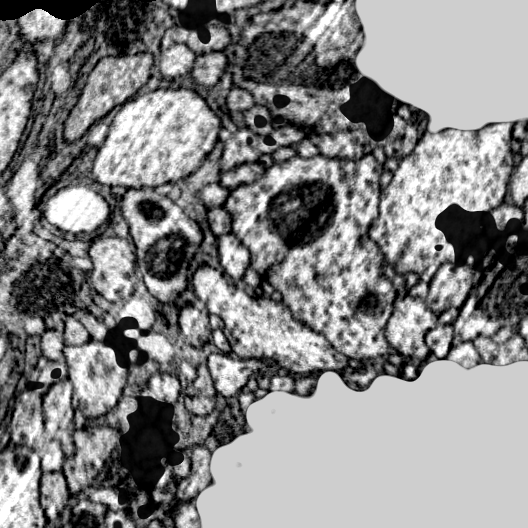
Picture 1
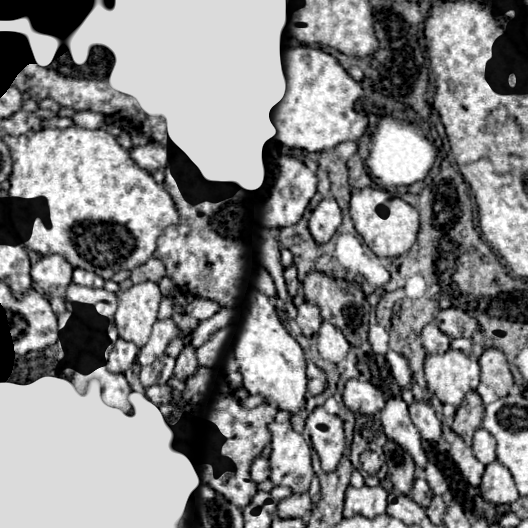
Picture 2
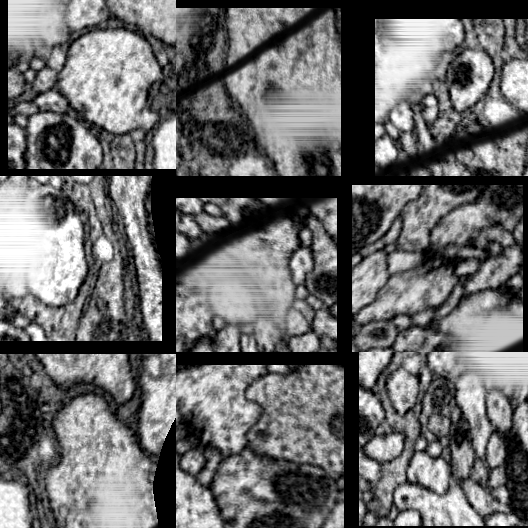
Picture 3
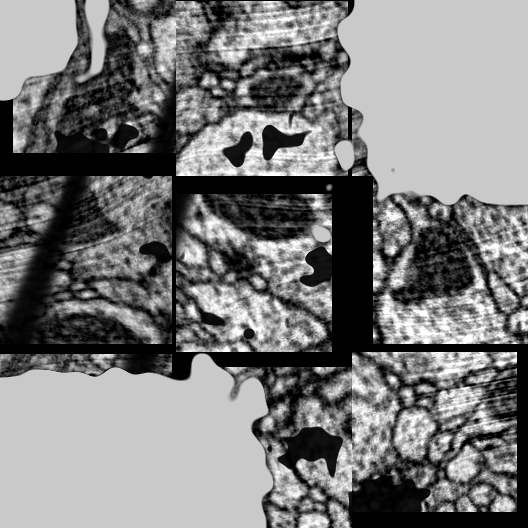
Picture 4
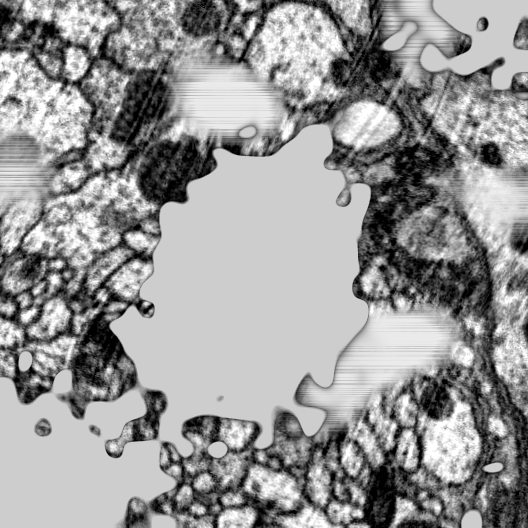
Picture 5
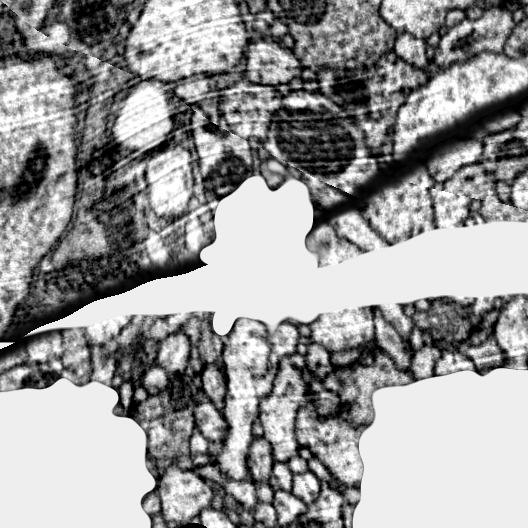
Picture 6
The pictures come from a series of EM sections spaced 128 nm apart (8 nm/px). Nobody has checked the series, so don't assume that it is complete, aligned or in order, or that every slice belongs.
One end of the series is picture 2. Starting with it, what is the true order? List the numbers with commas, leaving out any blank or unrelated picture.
2, 3, 5, 6, 4, 1

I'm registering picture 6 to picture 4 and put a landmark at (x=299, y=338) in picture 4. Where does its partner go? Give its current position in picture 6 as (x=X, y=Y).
(x=364, y=320)

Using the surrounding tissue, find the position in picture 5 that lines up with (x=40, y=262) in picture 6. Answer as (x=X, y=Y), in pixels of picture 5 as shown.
(x=484, y=261)

